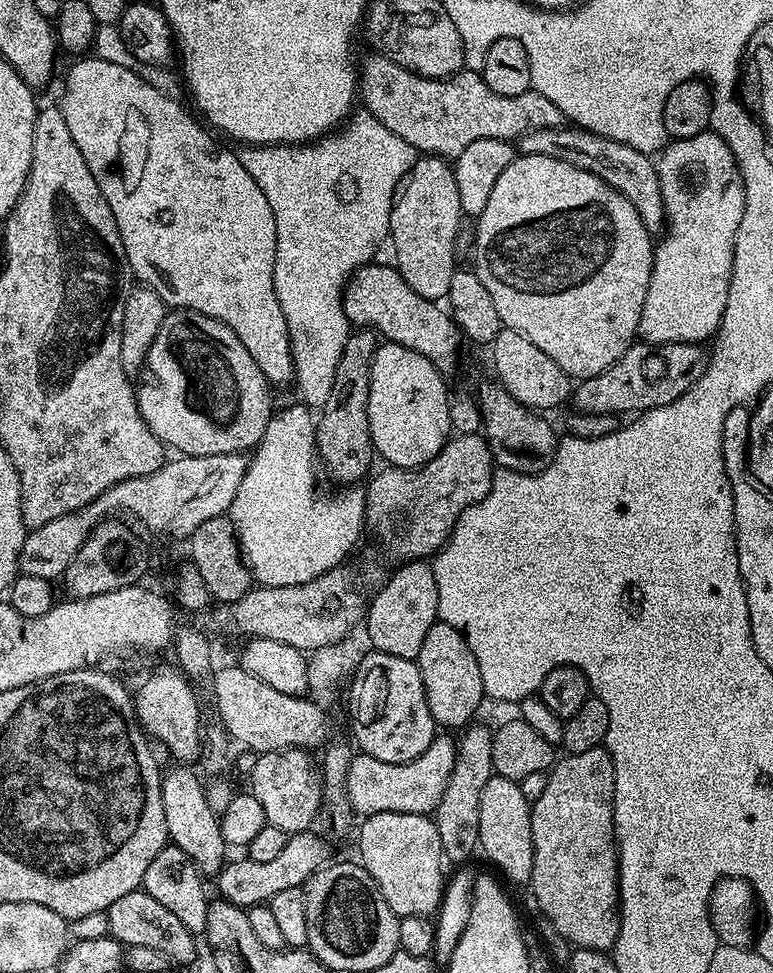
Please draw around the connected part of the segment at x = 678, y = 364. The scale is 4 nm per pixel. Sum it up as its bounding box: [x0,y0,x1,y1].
[574,342,706,414]

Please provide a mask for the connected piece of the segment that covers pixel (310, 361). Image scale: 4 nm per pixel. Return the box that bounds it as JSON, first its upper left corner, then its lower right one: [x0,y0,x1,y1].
[238,110,418,410]

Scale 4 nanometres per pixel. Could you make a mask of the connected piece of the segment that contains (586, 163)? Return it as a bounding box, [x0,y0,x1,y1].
[518,126,665,234]

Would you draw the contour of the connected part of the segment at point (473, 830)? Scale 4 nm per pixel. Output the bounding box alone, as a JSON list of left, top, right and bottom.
[434,722,493,866]

